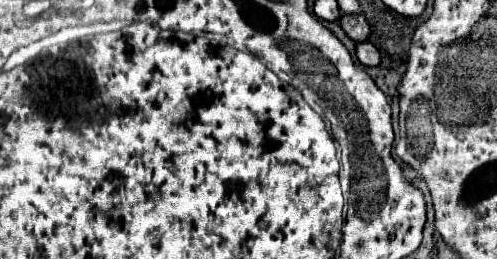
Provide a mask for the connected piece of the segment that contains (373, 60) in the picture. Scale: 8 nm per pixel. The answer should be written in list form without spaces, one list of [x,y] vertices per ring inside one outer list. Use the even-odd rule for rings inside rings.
[[[370,41],[356,45],[356,57],[362,65],[368,65],[368,67],[378,67],[382,61],[382,55],[378,53],[378,49]]]

